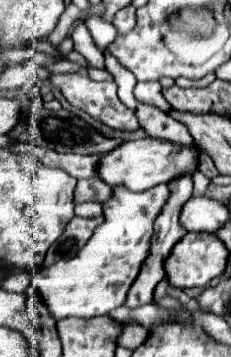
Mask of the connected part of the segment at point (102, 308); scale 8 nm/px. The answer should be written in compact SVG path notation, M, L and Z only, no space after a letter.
M165 184L149 188L145 192L131 192L123 186L113 188L111 200L103 202L105 222L97 226L91 240L77 252L77 256L59 260L53 266L41 268L31 276L55 320L67 316L101 316L123 306L127 290L135 282L143 260L149 256L153 222L167 200L169 188Z

